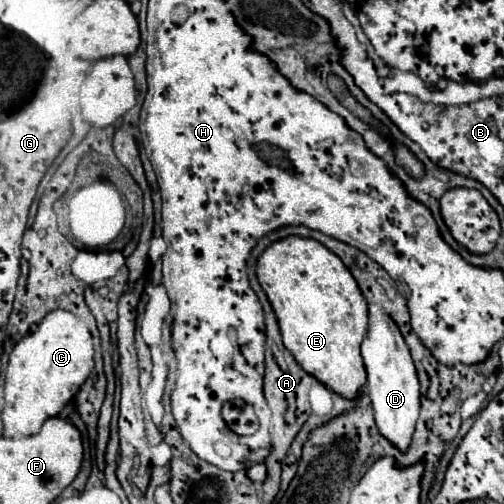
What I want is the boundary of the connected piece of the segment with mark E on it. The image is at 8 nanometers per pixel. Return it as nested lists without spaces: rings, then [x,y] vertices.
[[[287,236],[263,250],[257,262],[257,278],[277,314],[287,350],[295,356],[303,370],[329,386],[333,392],[353,400],[359,394],[359,388],[367,384],[367,374],[359,352],[363,334],[367,332],[367,302],[351,272],[345,270],[341,258],[313,238]]]

